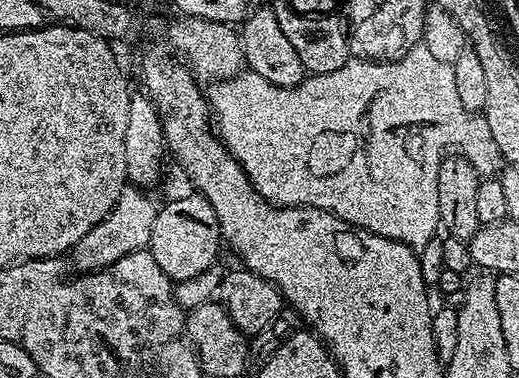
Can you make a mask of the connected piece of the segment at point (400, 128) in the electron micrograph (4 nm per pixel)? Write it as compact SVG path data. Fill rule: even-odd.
M409 49L400 59L385 60L383 62L350 58L338 70L309 75L295 88L275 88L272 94L278 100L278 104L274 104L274 108L270 108L268 122L266 120L262 120L262 122L250 122L250 120L244 122L242 120L244 118L242 106L252 104L250 96L253 93L257 96L269 95L272 87L262 78L262 74L254 74L250 70L241 71L239 75L233 76L230 80L222 80L218 84L211 85L210 98L220 100L222 116L226 118L226 114L238 112L238 118L240 118L240 126L224 126L223 130L222 126L214 126L215 131L218 133L224 147L227 148L228 153L244 167L244 173L248 175L249 182L270 203L277 206L321 208L327 212L332 212L338 218L342 218L347 224L354 224L357 228L364 228L368 232L373 232L379 236L400 241L411 248L412 251L422 252L436 230L439 231L441 225L440 215L438 214L438 170L440 169L440 161L444 159L446 153L452 149L458 150L459 155L464 156L471 162L481 177L484 178L499 173L502 168L502 157L498 152L498 142L494 142L494 134L490 134L488 120L482 114L466 110L466 106L462 106L462 98L458 98L455 67L446 62L438 62L438 58L434 58L434 54L428 56L428 53L430 53L430 50L427 52L414 52ZM404 64L412 64L412 68L408 68L408 72L404 72Z

